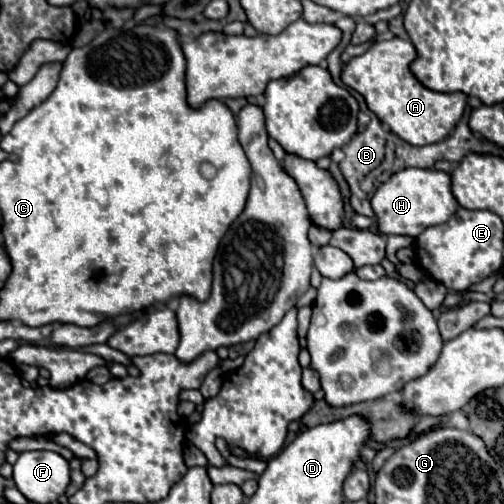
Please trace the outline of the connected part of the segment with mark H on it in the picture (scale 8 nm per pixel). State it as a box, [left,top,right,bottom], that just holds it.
[371,169,459,237]

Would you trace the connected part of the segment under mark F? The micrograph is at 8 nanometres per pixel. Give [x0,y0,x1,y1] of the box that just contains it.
[13,451,69,503]

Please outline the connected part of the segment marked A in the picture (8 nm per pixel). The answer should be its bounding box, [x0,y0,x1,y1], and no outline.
[343,37,465,145]

